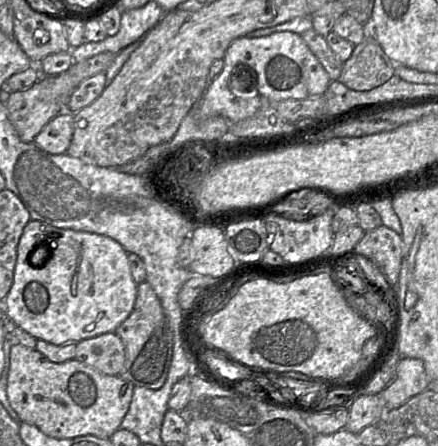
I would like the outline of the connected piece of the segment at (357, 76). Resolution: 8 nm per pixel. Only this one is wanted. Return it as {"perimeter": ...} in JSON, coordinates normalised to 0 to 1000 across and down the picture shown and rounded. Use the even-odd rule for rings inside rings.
{"perimeter":[[[836,83],[808,103],[799,130],[783,141],[772,182],[801,202],[845,204],[874,191],[900,164],[902,141],[854,83]]]}

